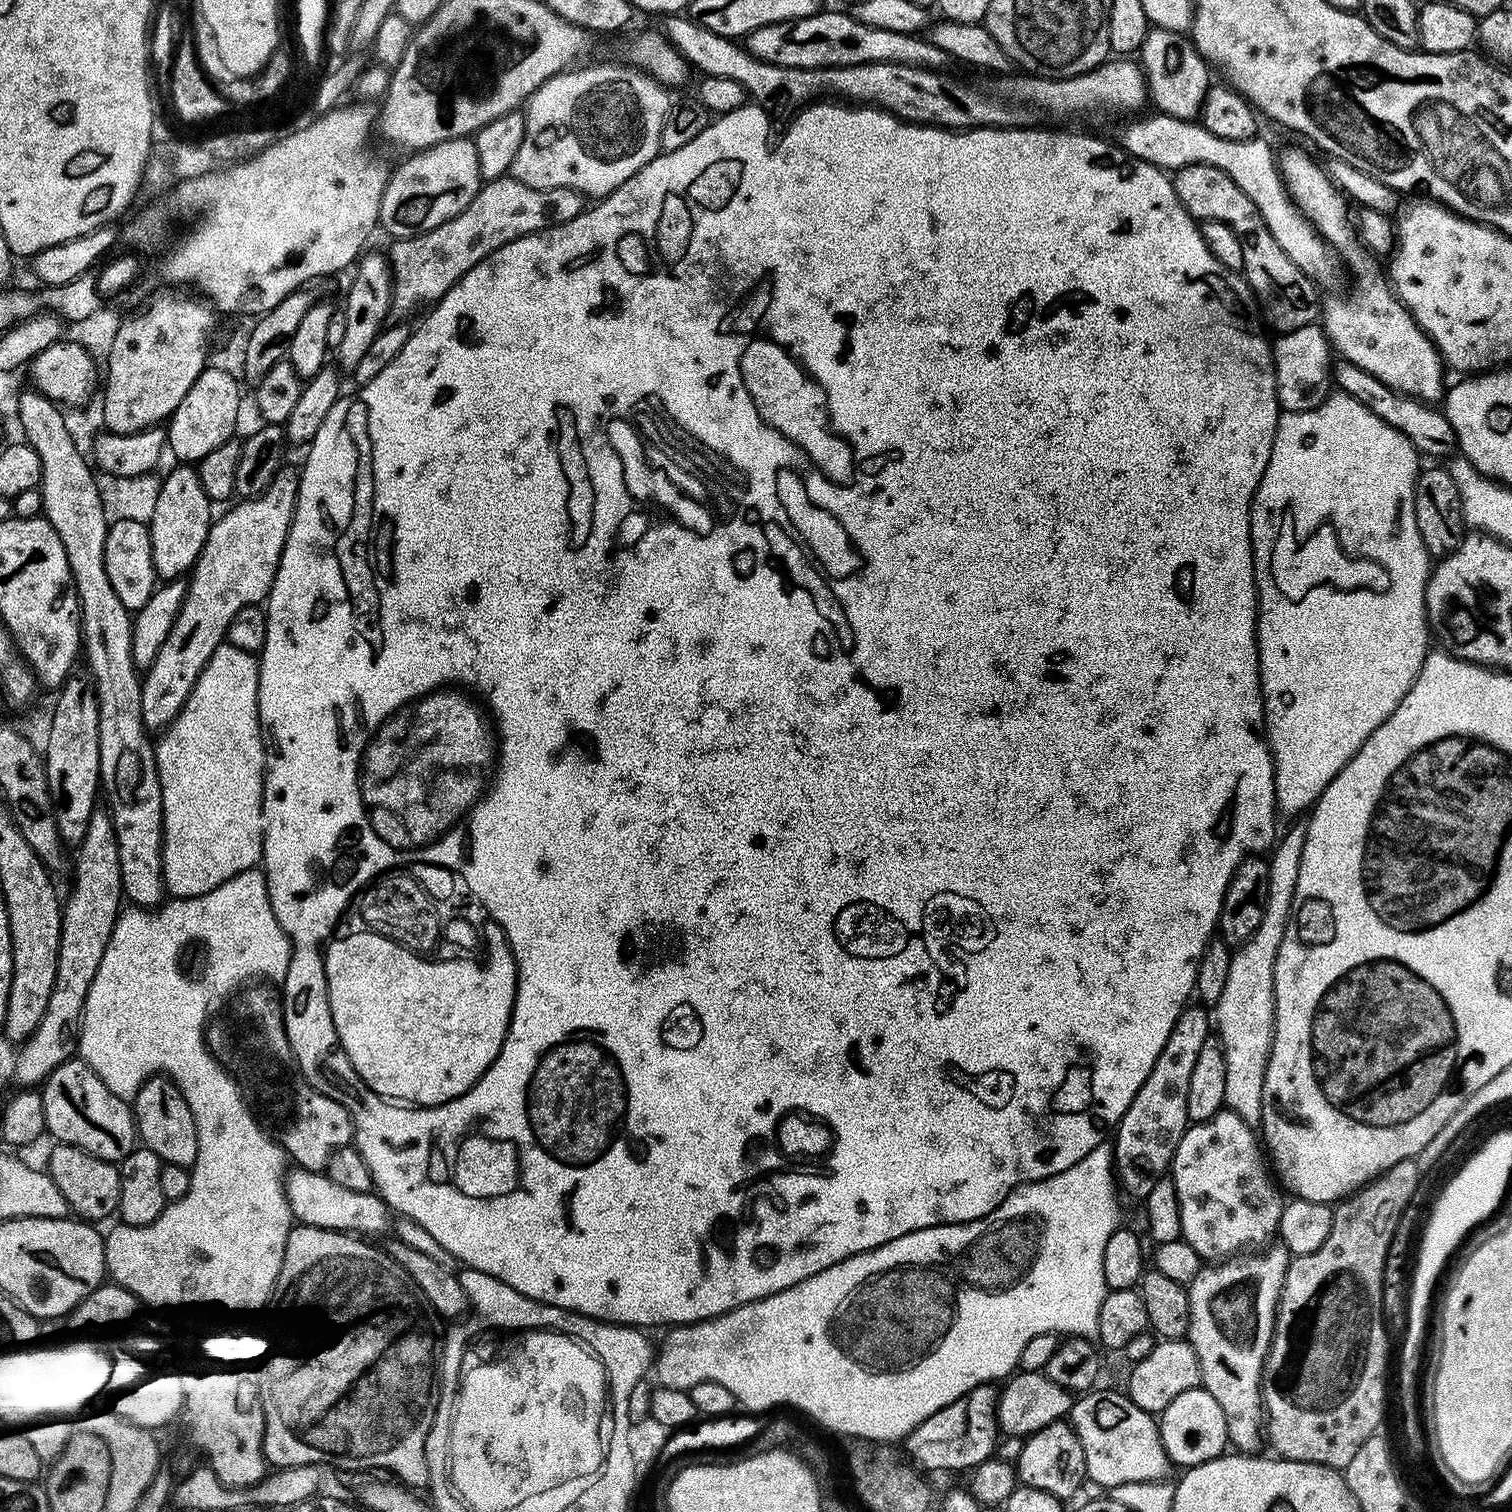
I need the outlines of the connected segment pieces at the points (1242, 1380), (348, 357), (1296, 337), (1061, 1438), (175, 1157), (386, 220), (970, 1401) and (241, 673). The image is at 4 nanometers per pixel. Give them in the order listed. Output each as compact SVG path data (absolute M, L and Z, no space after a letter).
M1275 1247L1261 1256L1236 1254L1215 1266L1201 1267L1200 1273L1187 1285L1190 1326L1186 1339L1198 1358L1201 1385L1207 1392L1214 1394L1218 1406L1222 1406L1222 1414L1226 1414L1231 1447L1244 1454L1256 1454L1261 1451L1264 1361L1268 1359L1272 1332L1276 1329L1276 1309L1280 1303L1280 1291L1290 1259L1289 1253L1283 1247Z
M365 251L355 265L355 272L356 277L348 288L348 297L342 304L342 311L346 314L346 330L342 333L342 342L334 350L334 356L340 359L339 367L348 370L356 369L366 350L370 350L370 342L374 342L374 338L385 327L392 301L392 270L383 255Z
M1319 323L1307 324L1298 330L1281 332L1271 341L1276 397L1283 411L1314 410L1330 395L1330 340L1320 327Z
M1057 1422L1038 1430L1035 1434L1027 1437L1020 1448L1020 1457L1014 1460L1014 1467L1019 1483L1025 1488L1037 1488L1046 1494L1057 1498L1072 1496L1083 1484L1086 1484L1088 1471L1086 1470L1086 1454L1082 1454L1082 1442L1078 1434L1072 1429L1071 1423Z
M157 1074L140 1087L130 1107L136 1121L139 1143L154 1150L163 1163L191 1169L198 1154L198 1130L194 1126L194 1114L190 1114L190 1106L180 1087L169 1077Z
M471 139L447 140L417 151L397 172L389 175L380 203L379 227L385 228L392 238L429 232L466 210L481 187L480 163Z
M991 1383L979 1384L967 1396L950 1402L944 1409L931 1414L930 1418L926 1418L921 1425L918 1425L906 1439L909 1452L907 1452L907 1455L924 1470L929 1470L928 1468L933 1468L936 1472L960 1472L963 1468L975 1470L982 1461L989 1459L995 1453L992 1451L996 1448L996 1436L998 1437L998 1425L996 1422L997 1403L997 1389Z
M227 642L218 646L206 662L190 698L182 706L172 723L163 729L164 736L155 741L156 769L160 771L160 789L162 790L162 806L164 807L164 887L173 897L183 898L197 896L214 890L214 886L222 886L234 874L244 872L248 868L257 867L264 854L264 829L262 827L262 809L264 807L264 737L260 727L260 707L258 706L258 686L260 685L260 666L257 657L251 652L236 648Z

